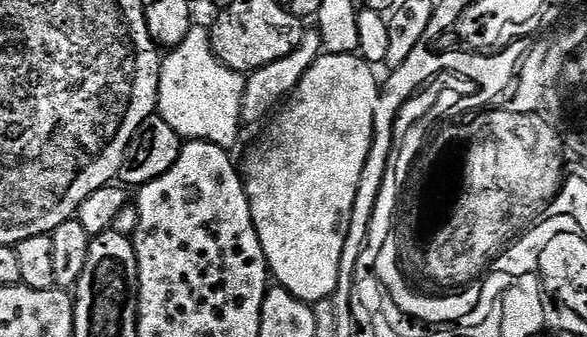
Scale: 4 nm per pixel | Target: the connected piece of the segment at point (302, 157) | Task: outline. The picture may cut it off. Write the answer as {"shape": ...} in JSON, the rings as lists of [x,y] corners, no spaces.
{"shape":[[[322,52],[318,58],[303,72],[299,84],[292,94],[285,99],[283,105],[272,115],[268,123],[269,131],[261,138],[261,143],[245,158],[243,166],[243,181],[245,194],[249,198],[251,220],[257,229],[259,244],[263,244],[265,259],[269,265],[270,275],[275,279],[276,285],[291,292],[301,302],[310,304],[332,297],[337,290],[339,280],[339,264],[343,256],[343,244],[351,224],[351,212],[355,208],[355,192],[359,192],[359,180],[363,176],[363,164],[367,164],[367,152],[371,152],[373,143],[373,125],[375,124],[375,104],[379,93],[379,78],[373,75],[374,67],[356,53],[333,54]]]}

